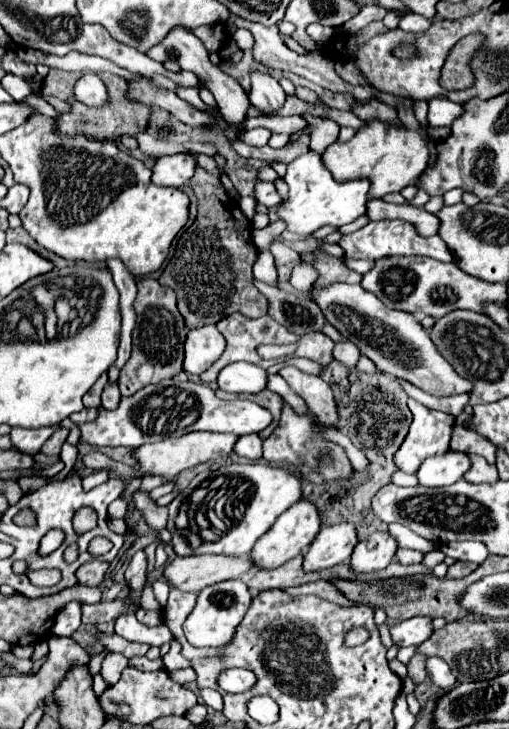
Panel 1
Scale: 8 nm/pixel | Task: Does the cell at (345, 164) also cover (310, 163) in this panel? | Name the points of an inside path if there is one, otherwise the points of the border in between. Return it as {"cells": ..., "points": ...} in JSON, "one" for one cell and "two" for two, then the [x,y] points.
{"cells":"two","points":[[322,155],[322,163],[337,182],[347,183],[351,182],[351,180],[368,180],[368,183],[370,183],[370,190],[367,194],[368,201]]}

